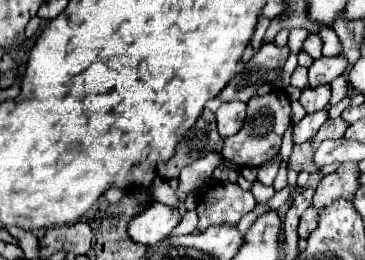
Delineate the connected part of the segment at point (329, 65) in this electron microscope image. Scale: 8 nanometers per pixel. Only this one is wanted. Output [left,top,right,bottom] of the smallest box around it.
[309,55,349,87]

